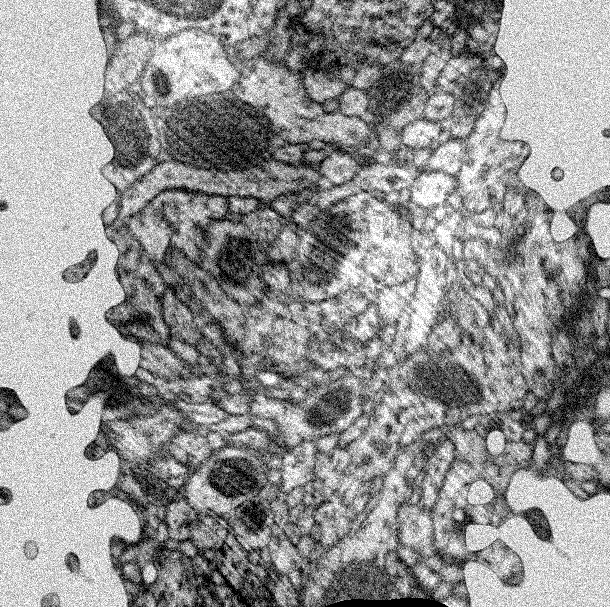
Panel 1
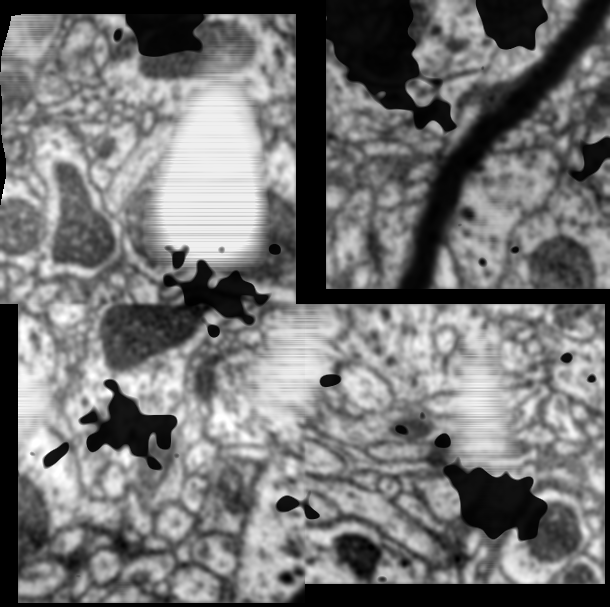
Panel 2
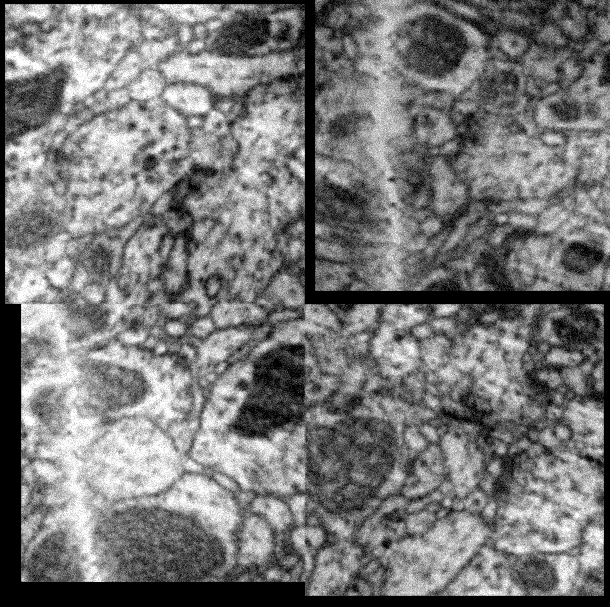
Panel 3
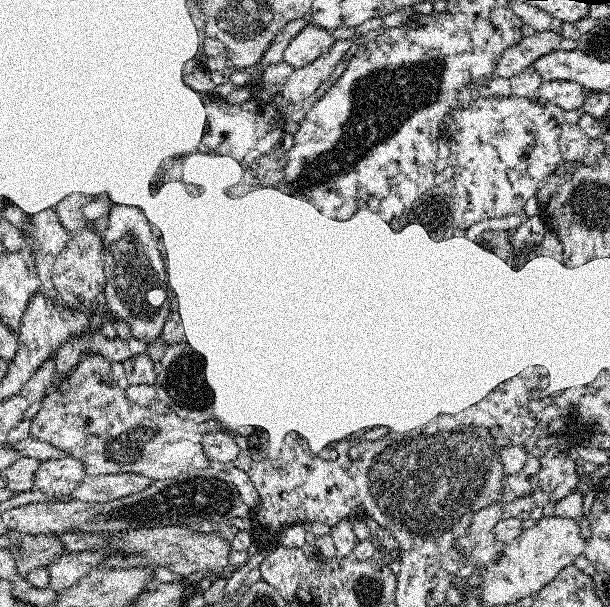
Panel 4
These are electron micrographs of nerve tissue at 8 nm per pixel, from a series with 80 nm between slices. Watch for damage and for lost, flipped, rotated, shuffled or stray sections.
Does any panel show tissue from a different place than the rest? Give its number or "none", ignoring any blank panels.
none

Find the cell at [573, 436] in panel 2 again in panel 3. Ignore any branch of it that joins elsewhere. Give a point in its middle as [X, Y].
[449, 197]

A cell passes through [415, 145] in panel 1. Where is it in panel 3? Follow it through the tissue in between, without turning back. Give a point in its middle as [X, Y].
[29, 283]

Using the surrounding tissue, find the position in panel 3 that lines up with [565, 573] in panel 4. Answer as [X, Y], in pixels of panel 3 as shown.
[475, 559]

